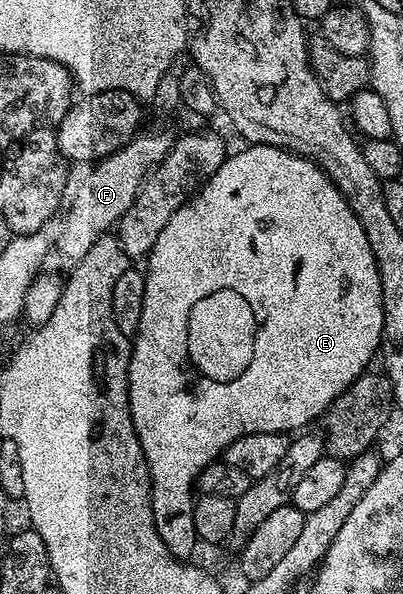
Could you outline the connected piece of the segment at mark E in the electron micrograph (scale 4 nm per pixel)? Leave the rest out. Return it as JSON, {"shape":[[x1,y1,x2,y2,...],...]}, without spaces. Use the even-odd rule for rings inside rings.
{"shape":[[246,144,243,145,243,147,243,150,238,150,235,154,233,151,233,153,227,156,224,160,224,164,220,164,220,168,217,172,214,173,207,182,202,183,197,193,187,197,183,206,172,216,172,220,168,220,168,224,164,224,164,232,160,232,160,236,156,236,156,244,150,249,150,253,144,262,144,273,146,275,146,283,144,284,144,309,140,311,138,332,133,335,132,338,130,371,128,372,128,380,130,381,130,415,134,421,136,436,140,440,142,457,146,459,146,469,150,476,150,507,152,508,152,516,154,517,154,527,160,536,160,540,164,540,164,548,168,548,170,555,179,560,193,559,190,557,194,554,194,545,199,545,200,542,197,532,194,531,194,504,196,501,196,483,201,474,201,470,205,468,205,466,219,461,219,459,225,455,228,444,232,444,232,440,236,440,240,436,255,434,256,432,276,432,277,434,298,432,303,428,309,427,306,426,309,422,316,421,317,423,319,419,325,415,333,402,337,400,337,398,344,393,358,377,367,373,369,366,366,365,368,365,373,358,375,361,376,355,379,353,382,344,384,304,382,303,382,285,380,284,380,272,376,264,376,256,368,244,368,236,364,232,360,220,352,212,352,208,347,204,344,195,340,193,336,184,312,161,312,159,306,158,302,154,295,153,293,150,285,150,283,146]]}

